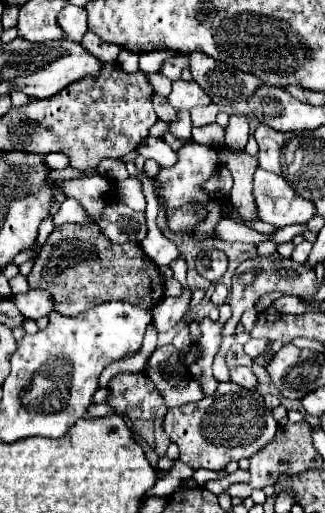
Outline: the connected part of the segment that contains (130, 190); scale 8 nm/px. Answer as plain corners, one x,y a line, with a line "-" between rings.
136,178
120,180
116,186
118,186
118,194
120,194
124,204
128,204
135,211
145,211
146,200
144,194
142,194
142,186
140,186
140,182

